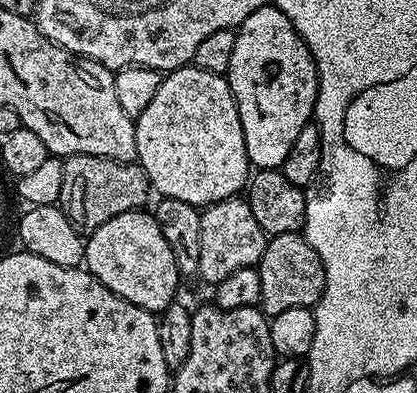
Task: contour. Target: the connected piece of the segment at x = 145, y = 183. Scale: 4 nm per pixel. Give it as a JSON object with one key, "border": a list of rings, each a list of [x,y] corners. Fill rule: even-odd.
{"border":[[[76,155],[63,160],[64,183],[60,183],[60,199],[58,205],[66,212],[66,218],[80,231],[92,231],[100,227],[100,223],[108,223],[108,219],[116,219],[116,215],[124,215],[124,211],[142,209],[146,196],[151,196],[150,180],[141,165],[128,161],[113,161],[107,157],[96,155]]]}

